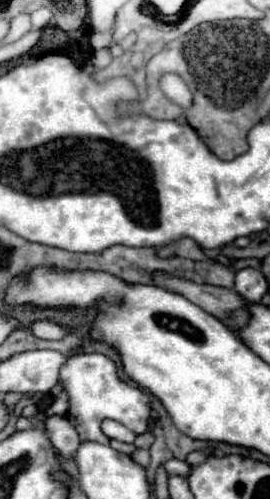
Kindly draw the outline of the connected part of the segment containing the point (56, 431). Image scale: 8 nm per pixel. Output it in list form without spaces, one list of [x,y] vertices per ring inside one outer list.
[[[46,416],[44,420],[32,420],[32,418],[20,418],[18,420],[18,430],[26,428],[44,428],[46,436],[50,438],[52,446],[62,452],[66,458],[66,470],[76,476],[76,466],[74,466],[74,452],[80,444],[78,432],[72,428],[72,424],[64,416]]]

